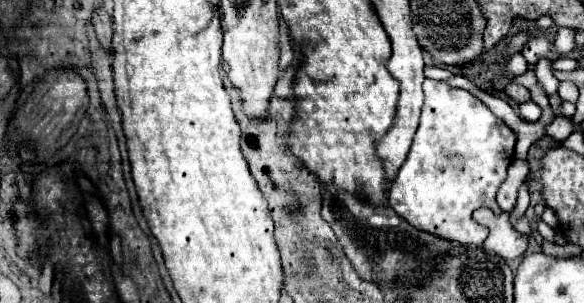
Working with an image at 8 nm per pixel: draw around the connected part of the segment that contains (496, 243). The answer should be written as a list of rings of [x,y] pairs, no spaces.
[[[479,209],[475,211],[475,221],[479,221],[481,225],[489,227],[489,237],[485,239],[485,247],[493,249],[497,255],[501,255],[501,259],[505,261],[513,261],[517,257],[521,257],[527,249],[527,237],[515,233],[515,243],[511,237],[511,223],[509,223],[509,214],[502,212],[499,217],[493,217],[493,213],[489,209]]]

